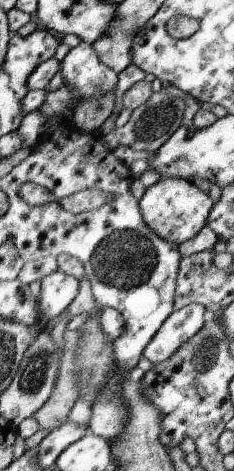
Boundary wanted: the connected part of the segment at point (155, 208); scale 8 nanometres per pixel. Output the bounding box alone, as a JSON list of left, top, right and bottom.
[138,177,213,246]

